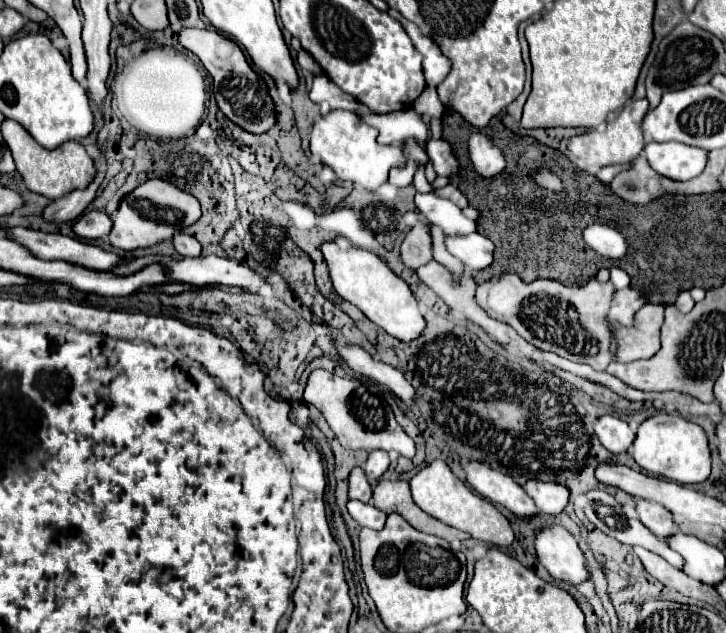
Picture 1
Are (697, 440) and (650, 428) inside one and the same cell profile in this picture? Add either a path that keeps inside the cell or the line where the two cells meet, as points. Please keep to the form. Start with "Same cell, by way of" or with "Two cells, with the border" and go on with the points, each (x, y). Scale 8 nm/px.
Same cell, by way of (674, 436)

